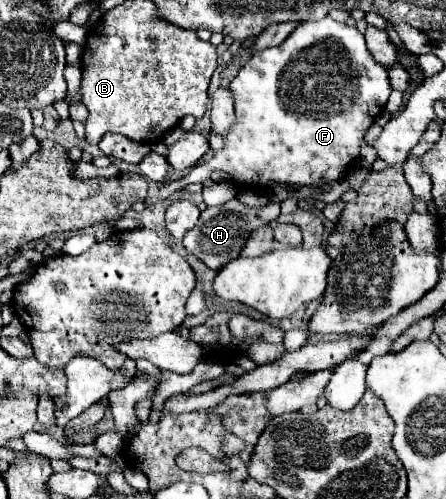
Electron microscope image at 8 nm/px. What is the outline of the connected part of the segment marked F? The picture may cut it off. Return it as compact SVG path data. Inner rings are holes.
M328 16L316 22L300 22L280 46L256 52L242 66L230 88L234 92L236 122L224 136L222 150L214 152L212 160L198 165L199 183L210 179L212 172L218 168L226 172L230 180L254 190L266 190L270 184L318 188L340 180L342 174L346 174L350 160L360 156L362 132L370 126L370 116L366 116L368 122L364 124L364 112L348 114L348 104L384 104L392 92L386 68L372 58L358 28L334 22ZM338 104L344 104L342 112L338 110ZM208 162L214 168L209 166L204 172L203 165Z

